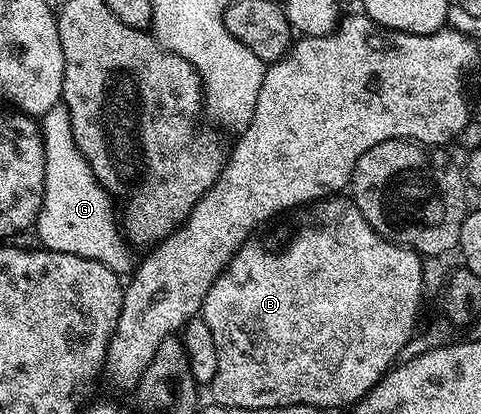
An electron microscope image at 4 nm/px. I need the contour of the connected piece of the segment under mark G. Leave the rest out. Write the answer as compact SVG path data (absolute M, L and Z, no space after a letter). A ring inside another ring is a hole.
M64 102L56 103L46 115L40 116L39 122L45 146L43 205L35 224L36 230L41 230L40 246L99 261L119 277L128 276L135 267L134 252L123 238L114 200L93 176L91 165L75 145Z

